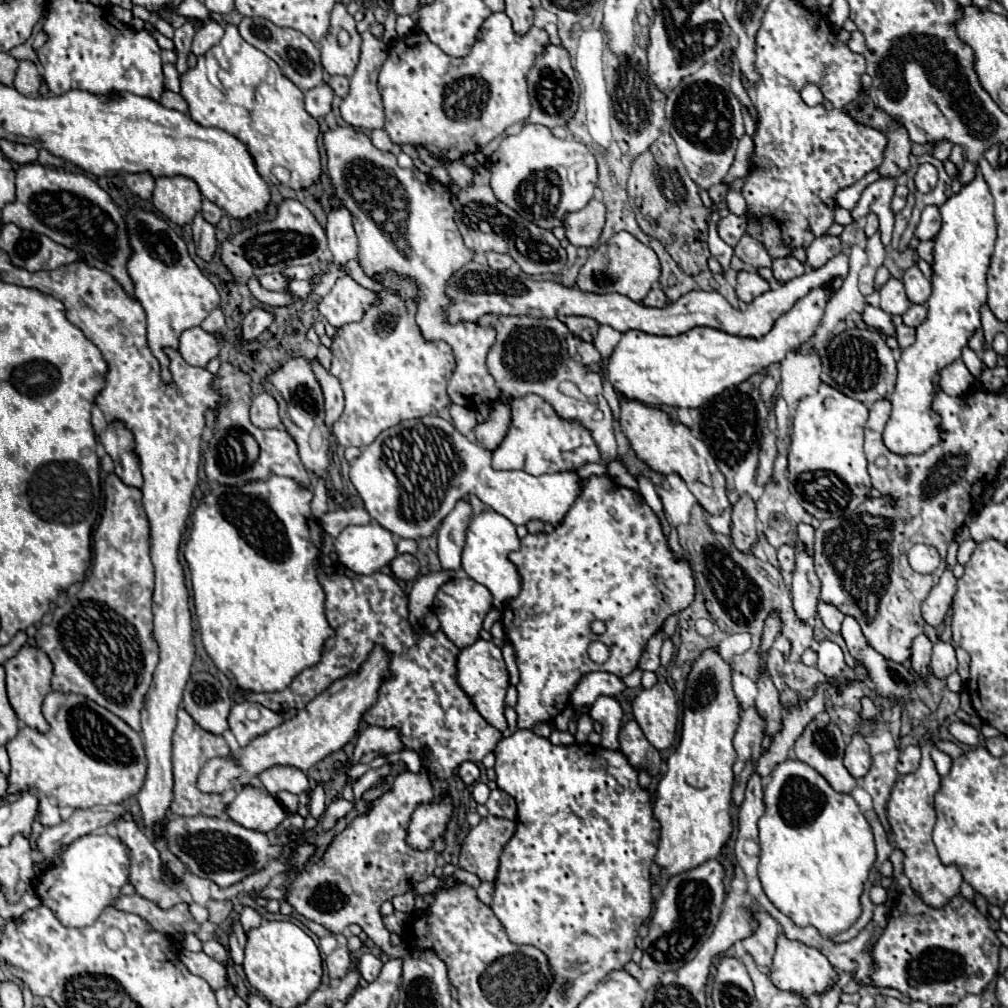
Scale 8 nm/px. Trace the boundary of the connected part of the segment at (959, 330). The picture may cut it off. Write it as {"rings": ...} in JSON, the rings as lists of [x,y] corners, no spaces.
{"rings":[[[979,166],[975,168],[975,178],[969,184],[963,184],[961,190],[957,194],[951,194],[941,206],[941,230],[935,236],[935,244],[933,244],[933,276],[931,276],[931,284],[933,284],[933,294],[927,300],[927,318],[917,326],[917,340],[913,346],[909,346],[907,350],[901,352],[901,358],[897,362],[897,384],[895,390],[891,394],[891,418],[885,426],[883,432],[883,444],[899,456],[909,456],[909,454],[923,454],[927,452],[931,446],[941,442],[939,436],[939,426],[941,426],[941,416],[939,412],[933,410],[933,396],[941,390],[939,380],[941,380],[941,370],[947,368],[951,362],[961,360],[961,352],[963,348],[969,344],[969,340],[975,336],[975,332],[981,328],[981,308],[983,304],[987,304],[987,282],[985,282],[985,274],[989,268],[989,260],[993,254],[993,246],[995,246],[995,238],[997,238],[997,226],[995,226],[995,214],[993,214],[993,196],[989,192],[989,186],[979,170]]]}

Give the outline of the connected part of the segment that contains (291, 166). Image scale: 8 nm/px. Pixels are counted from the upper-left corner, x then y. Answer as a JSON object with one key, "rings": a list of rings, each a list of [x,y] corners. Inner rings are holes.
{"rings":[[[227,24],[225,36],[209,50],[209,54],[219,62],[221,88],[215,88],[207,80],[205,56],[199,56],[197,68],[191,68],[185,76],[181,76],[181,94],[189,104],[189,116],[201,126],[221,128],[245,142],[255,158],[259,174],[267,182],[277,184],[273,168],[283,166],[291,174],[283,186],[305,190],[317,184],[323,174],[317,146],[321,128],[319,122],[305,110],[303,90],[293,84],[269,56],[245,42],[239,36],[237,26]]]}

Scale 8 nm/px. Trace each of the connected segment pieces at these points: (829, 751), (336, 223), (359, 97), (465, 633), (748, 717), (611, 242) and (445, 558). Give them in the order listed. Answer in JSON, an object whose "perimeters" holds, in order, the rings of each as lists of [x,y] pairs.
{"perimeters":[[[[811,720],[793,746],[797,758],[815,768],[837,792],[851,792],[857,780],[843,766],[843,734],[831,720]]],[[[333,204],[331,212],[327,214],[325,232],[337,268],[343,268],[347,260],[357,258],[357,234],[353,230],[353,214],[343,204]]],[[[365,30],[363,32],[363,46],[361,46],[361,60],[357,64],[355,74],[351,76],[349,96],[343,98],[343,102],[341,102],[341,116],[347,124],[351,124],[355,128],[365,128],[365,130],[383,128],[385,110],[383,110],[383,100],[381,100],[379,88],[377,88],[377,78],[379,78],[379,70],[381,70],[385,60],[387,60],[387,46],[381,40],[377,40],[369,30]]],[[[461,576],[461,578],[453,578],[447,584],[443,584],[439,588],[439,592],[435,594],[435,602],[433,602],[433,612],[437,614],[439,622],[441,622],[441,630],[447,634],[447,638],[459,648],[467,648],[471,644],[475,644],[481,636],[481,628],[483,628],[483,620],[487,616],[487,612],[493,606],[493,594],[479,582]]],[[[749,706],[741,712],[741,724],[735,732],[733,746],[737,750],[737,762],[733,766],[735,786],[733,786],[733,802],[741,804],[747,780],[751,778],[755,764],[761,756],[761,742],[765,736],[765,718],[757,712],[755,706]]],[[[617,232],[587,258],[587,262],[579,270],[577,288],[593,294],[617,292],[629,296],[633,302],[641,302],[649,294],[651,286],[659,280],[659,274],[661,266],[657,254],[649,246],[633,238],[629,232]]],[[[459,500],[457,506],[447,514],[439,528],[439,558],[447,570],[461,570],[461,550],[465,544],[465,530],[471,520],[471,504]]]]}

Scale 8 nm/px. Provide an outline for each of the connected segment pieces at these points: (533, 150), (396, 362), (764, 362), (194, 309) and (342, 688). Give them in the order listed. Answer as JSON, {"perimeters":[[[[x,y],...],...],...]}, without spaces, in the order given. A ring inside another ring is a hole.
{"perimeters":[[[[525,124],[519,134],[503,138],[489,160],[489,170],[495,196],[545,230],[563,226],[565,216],[581,210],[597,186],[593,152],[577,140],[555,138],[547,126],[539,124]]],[[[395,272],[375,274],[373,280],[383,284],[383,290],[375,292],[377,302],[363,314],[361,322],[337,328],[329,348],[333,356],[329,372],[341,382],[345,392],[345,410],[333,426],[343,448],[365,448],[383,430],[409,418],[437,414],[451,404],[447,384],[455,368],[455,356],[447,342],[425,340],[419,330],[415,322],[417,282]]],[[[811,290],[811,294],[783,314],[773,330],[761,340],[737,338],[713,328],[693,328],[679,336],[655,336],[629,330],[609,356],[607,366],[601,364],[601,374],[611,382],[617,394],[623,394],[629,400],[639,400],[649,406],[699,408],[705,400],[711,400],[725,388],[737,386],[765,366],[781,362],[791,348],[811,340],[821,322],[827,300],[827,290]]],[[[137,208],[127,212],[125,218],[127,226],[131,226],[131,246],[135,250],[127,268],[135,282],[135,296],[147,314],[149,348],[161,364],[161,380],[169,386],[173,384],[173,376],[169,370],[171,360],[165,354],[165,348],[179,348],[181,332],[199,326],[207,314],[219,306],[219,292],[201,274],[197,264],[187,254],[185,242],[177,236],[173,226],[167,224],[167,220]]],[[[377,646],[359,672],[337,680],[323,694],[311,700],[295,718],[283,722],[263,736],[253,738],[245,748],[239,748],[239,752],[231,752],[227,758],[211,758],[199,772],[197,788],[207,794],[239,790],[243,786],[249,786],[253,778],[259,778],[259,774],[273,766],[293,766],[305,773],[309,772],[311,766],[315,766],[325,756],[341,750],[357,734],[363,712],[373,706],[373,702],[377,700],[377,690],[387,676],[389,656],[383,648]]]]}

